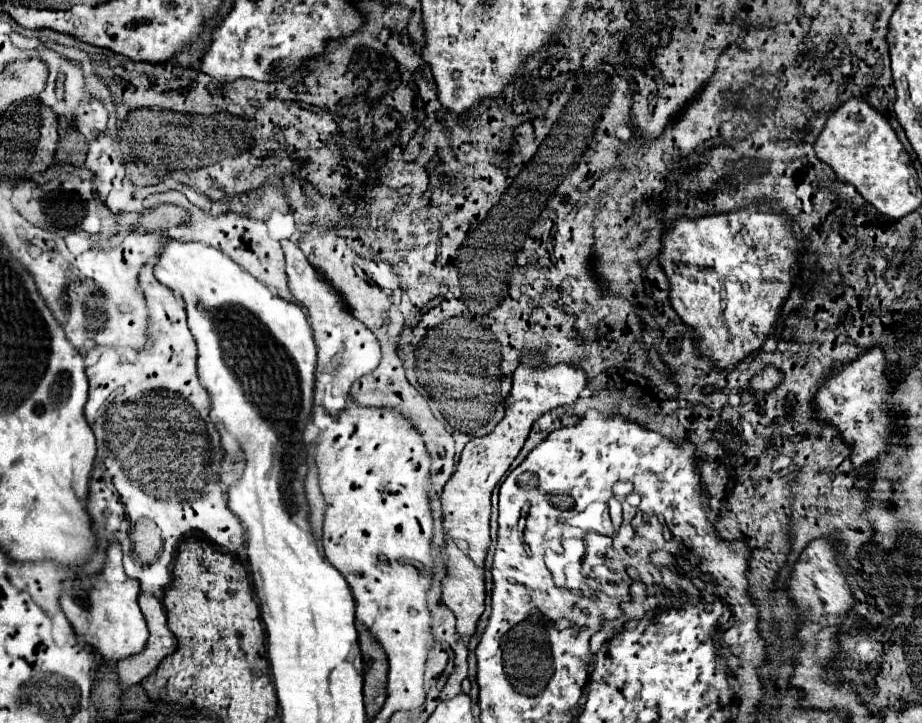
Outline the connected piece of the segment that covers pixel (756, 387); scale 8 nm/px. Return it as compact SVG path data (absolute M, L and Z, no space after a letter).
M764 366L758 374L750 378L750 388L754 392L772 392L772 388L778 388L784 378L784 372L776 366Z

